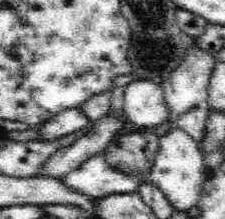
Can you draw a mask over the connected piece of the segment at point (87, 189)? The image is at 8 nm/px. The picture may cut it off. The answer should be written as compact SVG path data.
M101 154L90 157L77 169L57 178L71 190L96 200L111 194L136 192L140 185L137 176L117 172Z

